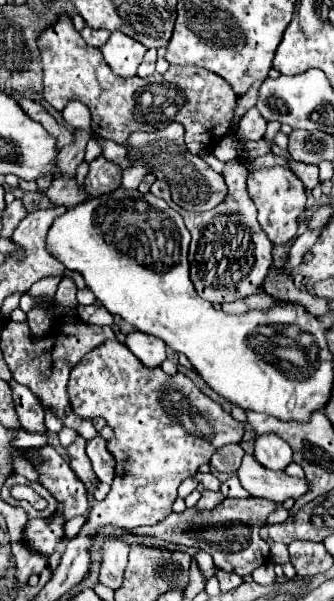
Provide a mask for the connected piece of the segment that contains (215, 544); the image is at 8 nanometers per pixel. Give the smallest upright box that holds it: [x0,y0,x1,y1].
[133,498,275,576]

